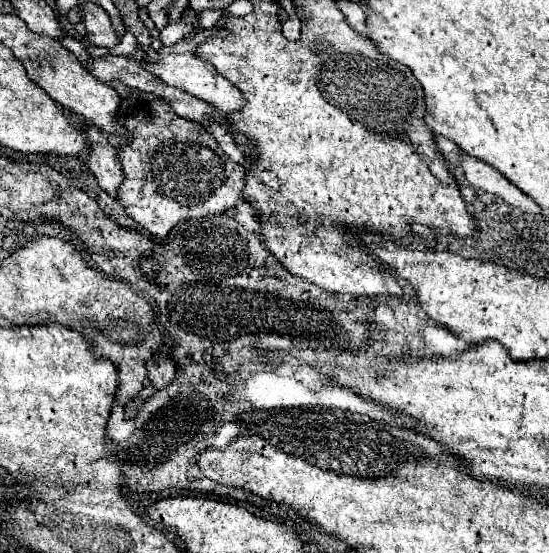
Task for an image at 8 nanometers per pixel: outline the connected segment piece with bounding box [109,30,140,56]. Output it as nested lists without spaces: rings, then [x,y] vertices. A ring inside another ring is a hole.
[[[126,30],[120,43],[115,48],[110,49],[109,53],[113,56],[128,56],[133,54],[138,47],[140,47],[140,45],[135,36]]]

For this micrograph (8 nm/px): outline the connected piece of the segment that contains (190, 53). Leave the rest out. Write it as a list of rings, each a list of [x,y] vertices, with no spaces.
[[[209,28],[209,30],[203,30],[197,38],[193,38],[191,42],[177,42],[177,44],[173,44],[173,46],[163,46],[157,54],[159,54],[159,62],[151,62],[151,60],[147,60],[145,64],[143,64],[143,68],[147,70],[147,72],[151,72],[153,76],[157,76],[163,84],[167,84],[167,86],[173,86],[173,88],[179,88],[179,90],[183,90],[183,92],[187,92],[187,94],[191,94],[191,96],[195,96],[195,98],[199,98],[199,100],[203,100],[203,102],[207,102],[209,106],[213,106],[213,108],[217,108],[217,110],[221,110],[221,112],[231,112],[231,110],[239,110],[239,106],[243,106],[243,96],[239,94],[239,90],[235,90],[233,86],[231,86],[231,82],[227,82],[215,68],[211,68],[211,64],[209,62],[203,62],[201,58],[197,58],[195,56],[195,48],[205,40],[205,38],[209,38],[211,34],[223,34],[223,30],[219,30],[219,28]]]

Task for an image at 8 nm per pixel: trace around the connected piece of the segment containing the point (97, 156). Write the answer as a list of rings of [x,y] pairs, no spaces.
[[[81,126],[83,134],[91,142],[91,152],[87,156],[87,168],[93,172],[97,182],[107,190],[111,196],[115,196],[119,182],[123,180],[121,166],[117,162],[117,148],[113,148],[107,138],[99,132],[95,126]]]

